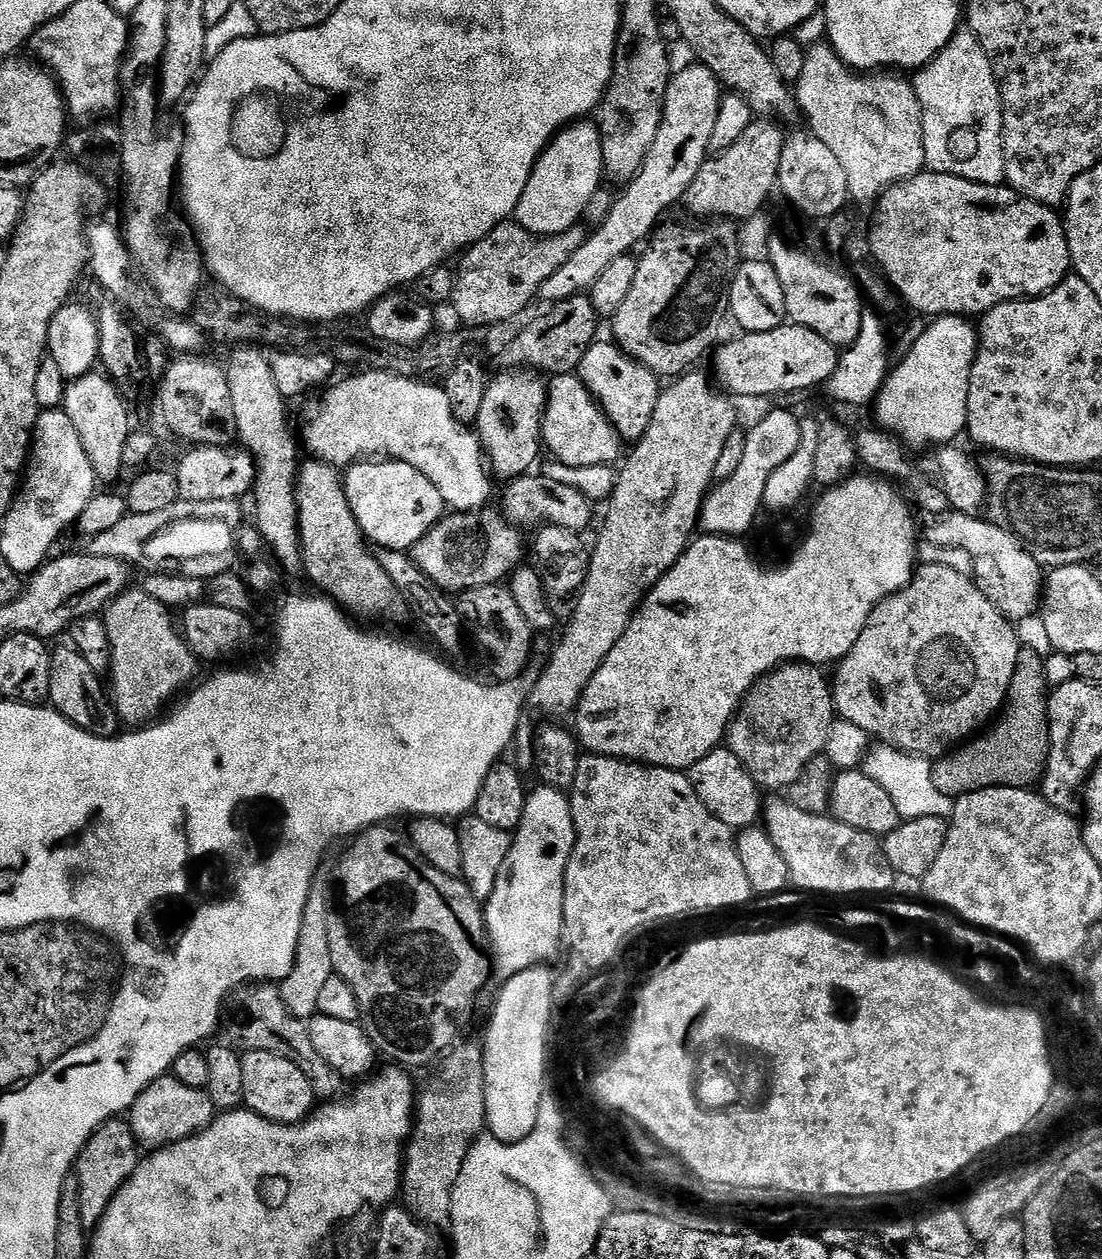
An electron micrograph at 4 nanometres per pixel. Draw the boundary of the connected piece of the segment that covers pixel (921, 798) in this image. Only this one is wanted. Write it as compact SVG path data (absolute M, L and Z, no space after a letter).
M877 743L869 751L862 768L870 778L874 778L874 782L878 782L878 786L882 786L882 790L886 790L886 794L890 794L894 806L898 806L898 814L904 820L927 816L951 817L953 797L942 794L942 790L934 786L932 764L925 757L912 756L889 744Z

